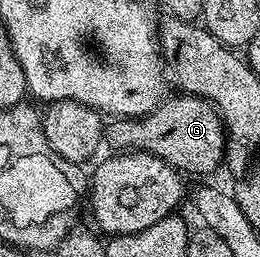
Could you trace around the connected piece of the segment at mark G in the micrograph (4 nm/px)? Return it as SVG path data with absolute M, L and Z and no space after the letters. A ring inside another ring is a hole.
M184 93L182 97L164 97L158 108L143 118L112 121L105 130L106 141L111 141L119 152L143 150L156 155L188 175L215 171L222 165L226 155L226 130L220 112L214 103L195 94Z

